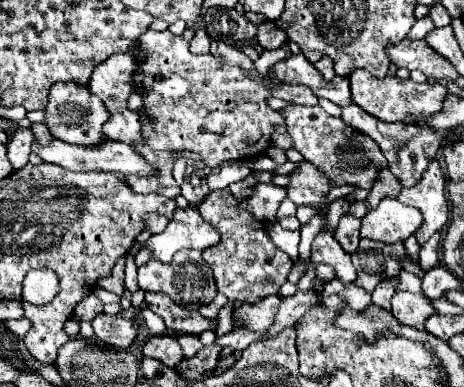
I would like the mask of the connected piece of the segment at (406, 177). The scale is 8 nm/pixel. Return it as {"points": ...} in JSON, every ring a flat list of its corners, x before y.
{"points":[[350,105,350,107,342,109,342,119,352,129,366,133,368,137,372,137,378,143,378,147,382,149,382,155,388,161,388,169,402,183,402,187,408,187,408,185,420,181,420,177,424,175,424,169,428,167,428,161,438,153,438,149,442,147,444,137,448,133,448,131,432,133,430,129,408,127,408,125,404,127,404,123,380,123,378,119,372,119,370,115,362,113,362,109,358,105]]}

